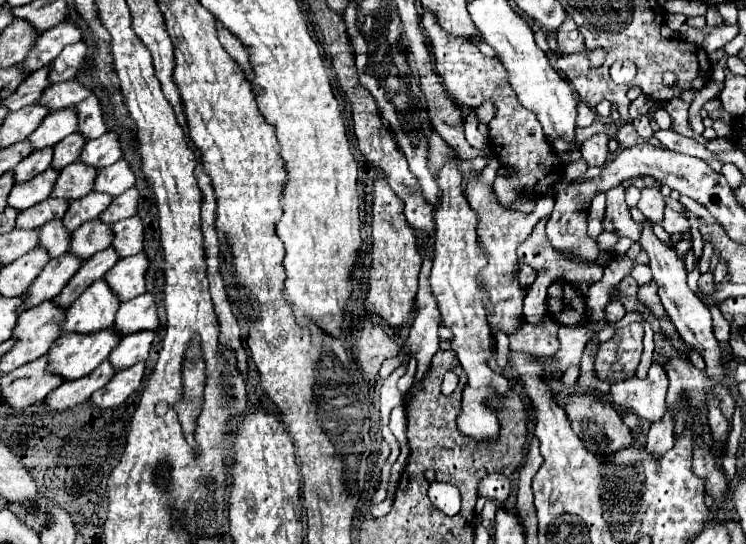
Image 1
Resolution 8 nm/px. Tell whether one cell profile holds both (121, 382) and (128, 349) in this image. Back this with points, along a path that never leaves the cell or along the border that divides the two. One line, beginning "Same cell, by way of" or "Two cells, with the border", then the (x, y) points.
Two cells, with the border (115, 372), (123, 371), (124, 369), (133, 367), (134, 365), (137, 365), (141, 362), (147, 363)

